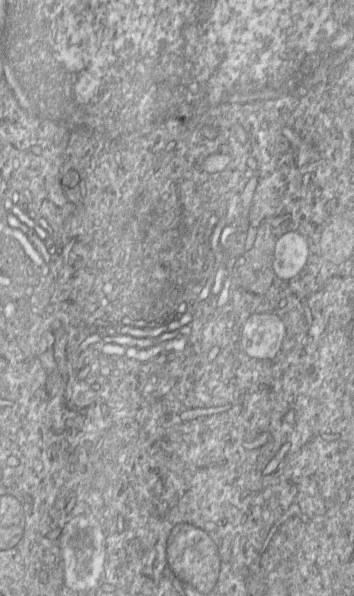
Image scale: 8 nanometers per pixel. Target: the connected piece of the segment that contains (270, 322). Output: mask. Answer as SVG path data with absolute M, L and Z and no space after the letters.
M258 313L245 322L241 336L241 349L252 358L273 358L282 346L285 326L273 313Z

